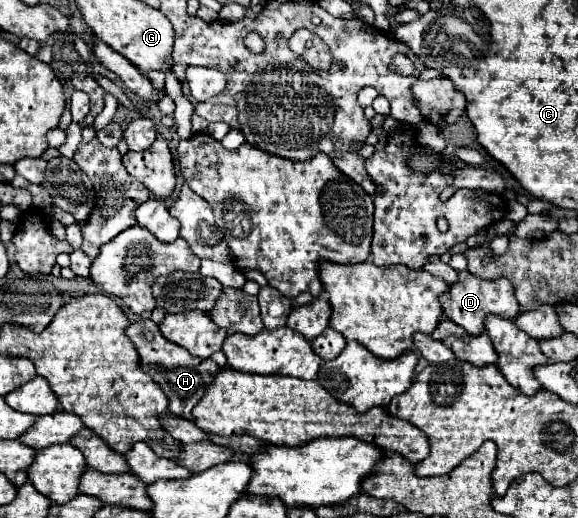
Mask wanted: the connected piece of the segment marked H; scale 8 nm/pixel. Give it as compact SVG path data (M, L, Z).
M156 325L156 351L154 355L148 353L140 353L140 367L158 383L158 387L162 385L162 391L168 397L168 409L174 415L180 415L188 421L192 421L192 409L194 405L202 399L202 395L206 393L206 387L214 381L216 373L220 371L220 367L212 361L212 359L198 359L192 357L186 349L166 341L160 333L158 333L158 325Z

